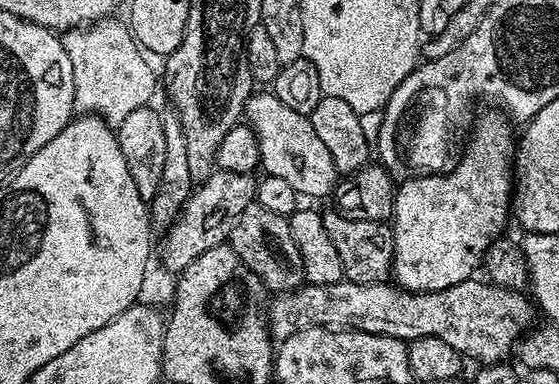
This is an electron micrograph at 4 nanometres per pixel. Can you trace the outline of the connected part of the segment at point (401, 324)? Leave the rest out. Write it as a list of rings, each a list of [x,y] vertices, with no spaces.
[[[345,279],[331,285],[306,283],[300,289],[293,289],[291,293],[280,293],[273,298],[274,302],[270,305],[270,313],[268,312],[268,328],[271,338],[278,343],[287,341],[289,337],[305,329],[359,329],[361,333],[388,335],[407,343],[435,337],[444,339],[444,343],[451,345],[463,358],[471,357],[483,366],[497,365],[505,362],[509,353],[511,356],[520,338],[535,324],[536,305],[527,294],[527,298],[525,297],[525,292],[507,289],[486,279],[478,280],[461,281],[452,287],[431,293],[408,293],[390,283],[361,285]]]

